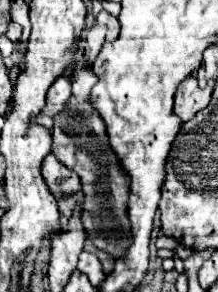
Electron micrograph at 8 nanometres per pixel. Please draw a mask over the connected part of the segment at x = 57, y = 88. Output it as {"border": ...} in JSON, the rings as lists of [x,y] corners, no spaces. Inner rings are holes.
{"border":[[[60,76],[48,90],[44,110],[40,112],[38,118],[32,118],[30,124],[40,124],[40,126],[50,130],[52,128],[52,118],[64,108],[68,98],[70,98],[70,76]]]}

